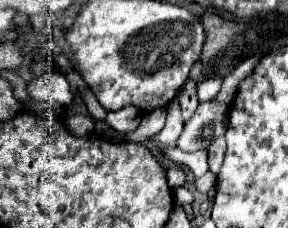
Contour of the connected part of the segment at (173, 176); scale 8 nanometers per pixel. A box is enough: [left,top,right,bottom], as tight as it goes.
[167,167,185,189]

